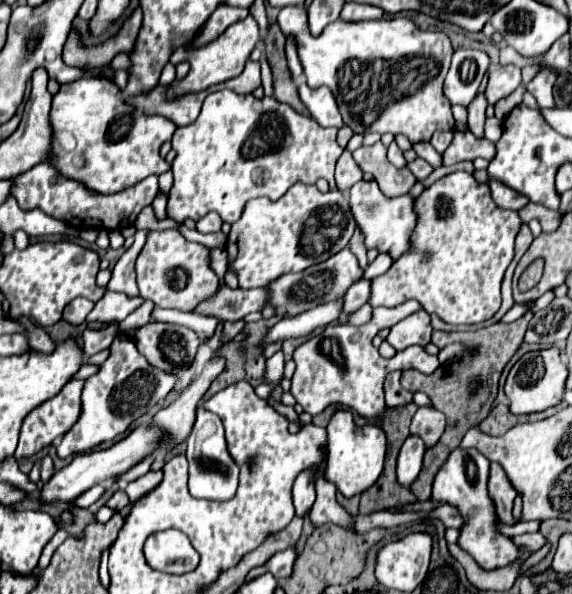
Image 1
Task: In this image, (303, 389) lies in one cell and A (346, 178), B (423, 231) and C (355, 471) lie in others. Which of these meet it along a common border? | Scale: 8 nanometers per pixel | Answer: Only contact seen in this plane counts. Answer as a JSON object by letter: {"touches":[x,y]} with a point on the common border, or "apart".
{"A":"apart","B":{"touches":[400,304]},"C":{"touches":[375,426]}}

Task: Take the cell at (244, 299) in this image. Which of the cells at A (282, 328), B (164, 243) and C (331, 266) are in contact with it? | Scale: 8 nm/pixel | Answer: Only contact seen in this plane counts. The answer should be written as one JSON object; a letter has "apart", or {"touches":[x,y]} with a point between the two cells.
{"A":"apart","B":{"touches":[208,298]},"C":{"touches":[269,295]}}

